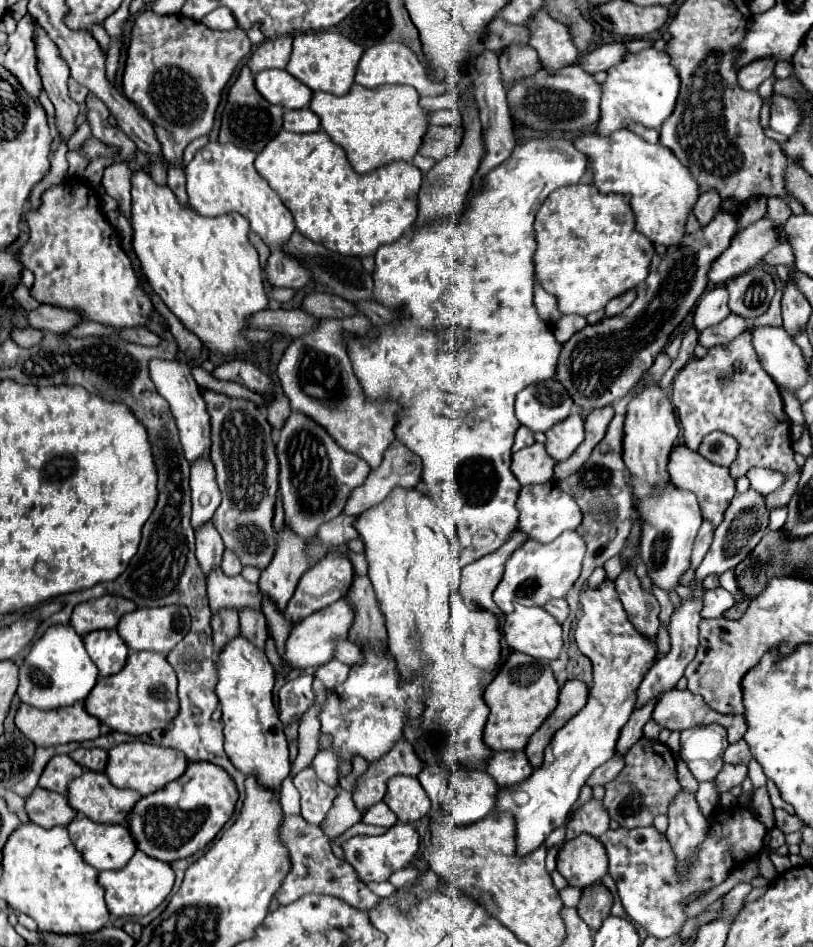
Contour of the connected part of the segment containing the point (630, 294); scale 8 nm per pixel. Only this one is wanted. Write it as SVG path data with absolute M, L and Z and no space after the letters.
M628 290L628 292L620 294L618 298L614 298L614 300L606 306L606 316L616 316L616 314L620 314L622 310L626 310L626 308L634 302L634 298L636 298L636 290Z

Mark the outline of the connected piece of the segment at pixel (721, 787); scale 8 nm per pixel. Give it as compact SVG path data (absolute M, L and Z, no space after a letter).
M726 764L720 774L716 776L714 780L714 786L718 790L718 794L722 796L724 792L730 792L734 786L742 784L742 780L748 776L748 768L744 764L738 764L738 766L732 766L732 764Z

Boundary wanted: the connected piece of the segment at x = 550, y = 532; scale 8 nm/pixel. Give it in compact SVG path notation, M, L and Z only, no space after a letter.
M548 480L544 484L524 486L520 490L516 506L520 512L520 530L526 532L532 540L538 540L542 544L556 540L556 536L560 536L564 530L576 530L582 522L580 506L554 480Z

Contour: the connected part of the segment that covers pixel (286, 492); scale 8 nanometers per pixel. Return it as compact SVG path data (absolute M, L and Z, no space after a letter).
M292 412L286 420L276 454L280 462L280 494L286 526L300 538L314 538L324 522L340 516L352 490L364 484L370 472L362 458L342 450L324 428L300 412Z

